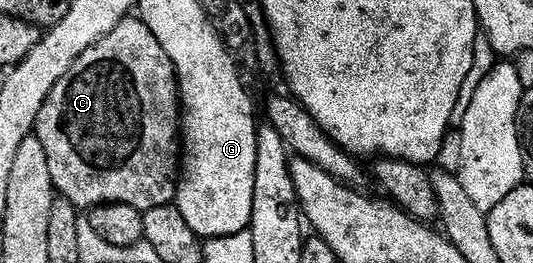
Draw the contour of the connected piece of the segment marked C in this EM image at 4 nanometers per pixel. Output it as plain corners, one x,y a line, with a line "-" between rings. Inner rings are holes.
129,16
109,36
105,36
49,92
45,104
35,121
34,137
41,140
45,147
45,156
49,156
49,176
53,176
53,184
60,199
67,199
72,205
80,208
94,208
96,206
108,206
109,204
129,204
129,208
138,210
152,210
162,206
170,206
176,201
179,192
179,179
181,177
181,107
179,105
179,81
175,78
173,60
165,56
165,48
157,44
157,36
149,32
143,19
138,16

